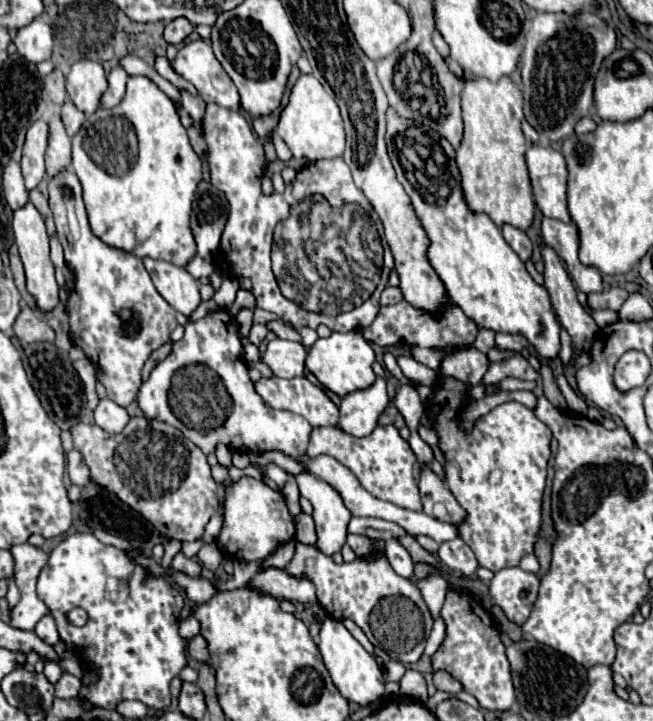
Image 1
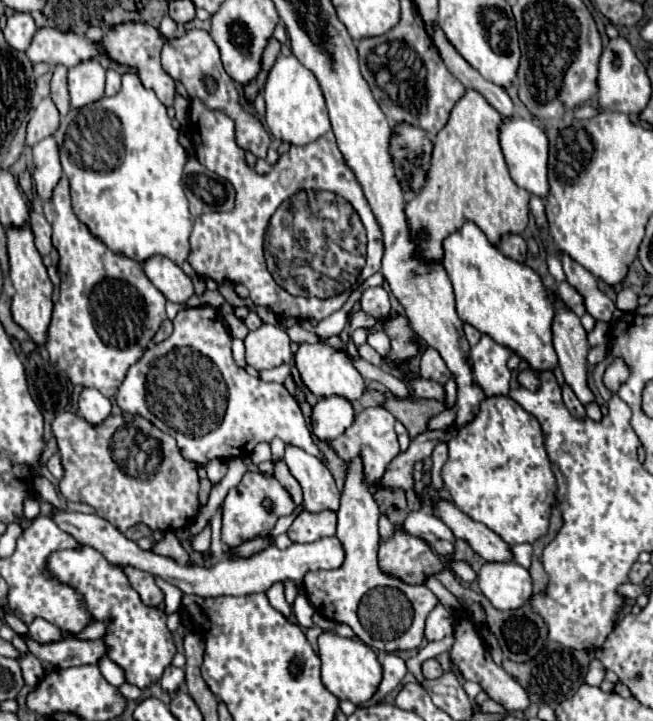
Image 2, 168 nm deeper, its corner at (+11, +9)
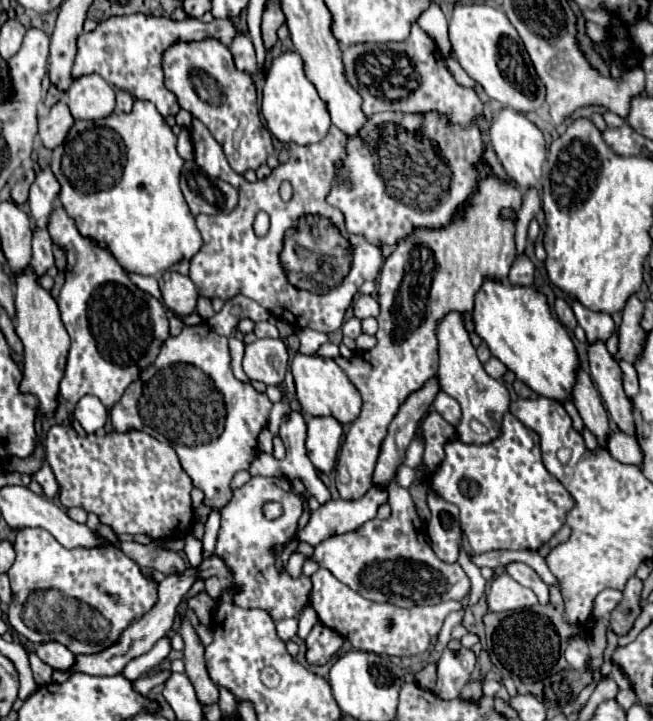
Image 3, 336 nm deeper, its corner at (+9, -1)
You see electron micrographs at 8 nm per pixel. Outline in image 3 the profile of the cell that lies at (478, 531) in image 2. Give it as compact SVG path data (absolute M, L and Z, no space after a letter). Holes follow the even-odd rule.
M511 562L511 564L505 566L505 570L507 570L507 574L509 574L513 580L517 580L519 584L531 588L531 590L537 594L537 598L539 598L541 604L547 604L547 602L549 602L547 584L539 578L539 574L537 574L531 566L521 564L521 562Z

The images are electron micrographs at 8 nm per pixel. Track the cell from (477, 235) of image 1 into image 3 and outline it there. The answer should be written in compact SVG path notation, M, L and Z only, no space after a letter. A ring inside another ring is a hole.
M487 278L475 294L469 316L475 324L475 334L481 336L491 354L515 372L515 376L533 392L557 402L571 398L579 358L563 324L553 318L545 294L531 286L513 286L509 282Z

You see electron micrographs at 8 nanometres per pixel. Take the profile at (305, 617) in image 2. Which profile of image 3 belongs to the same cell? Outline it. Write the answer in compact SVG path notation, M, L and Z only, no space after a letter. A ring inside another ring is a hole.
M317 622L309 632L305 644L307 644L307 660L311 664L325 664L331 656L337 654L337 650L343 644L343 638L335 634L335 630Z

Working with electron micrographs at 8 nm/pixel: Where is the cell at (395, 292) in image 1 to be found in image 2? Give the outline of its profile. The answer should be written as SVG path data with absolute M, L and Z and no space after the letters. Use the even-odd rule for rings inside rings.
M383 286L377 288L369 288L363 292L361 296L361 308L363 312L367 312L369 316L373 316L375 320L389 316L389 294L385 292Z

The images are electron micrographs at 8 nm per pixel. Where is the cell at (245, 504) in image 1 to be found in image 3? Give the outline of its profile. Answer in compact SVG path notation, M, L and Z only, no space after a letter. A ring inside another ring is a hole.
M251 478L245 486L233 492L231 502L221 508L221 528L217 538L215 554L231 566L233 584L239 586L239 594L235 594L233 602L243 608L263 608L271 614L271 618L299 618L303 606L309 602L311 580L307 576L299 576L291 580L285 572L279 574L275 568L275 556L271 554L271 546L285 544L297 530L299 518L303 512L303 502L293 492L291 482L283 478ZM267 500L275 500L283 506L283 516L275 522L267 522L263 516L263 504ZM257 578L263 580L257 580Z

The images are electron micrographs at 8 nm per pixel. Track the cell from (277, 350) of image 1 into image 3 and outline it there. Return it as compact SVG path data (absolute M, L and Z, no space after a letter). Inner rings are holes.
M259 338L245 346L243 370L251 380L265 384L281 384L289 368L289 354L283 340Z

